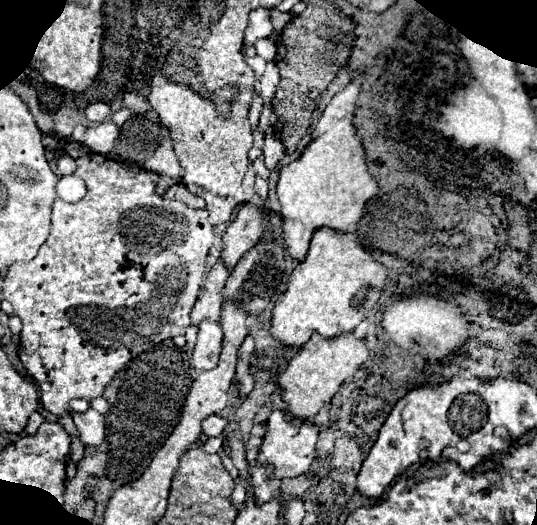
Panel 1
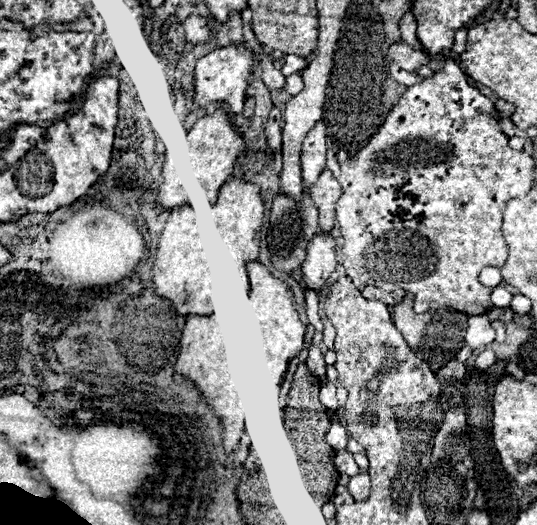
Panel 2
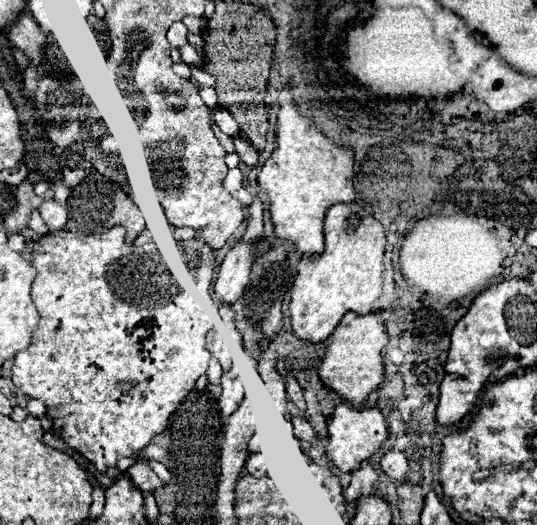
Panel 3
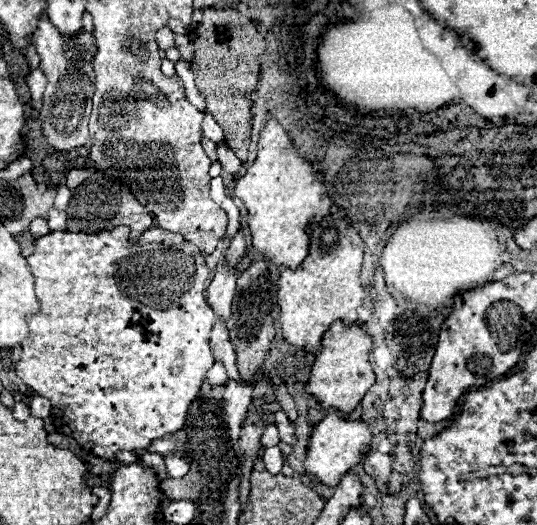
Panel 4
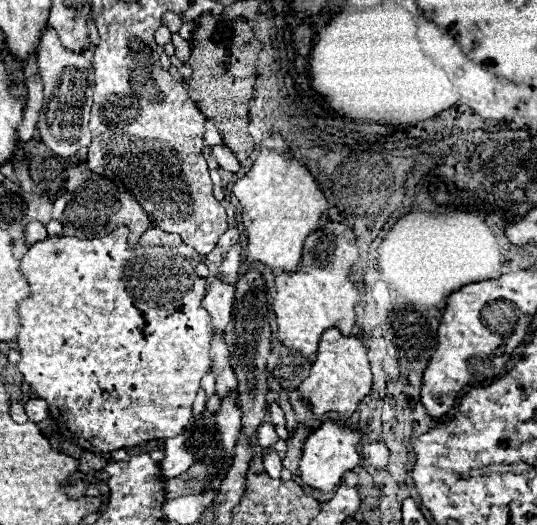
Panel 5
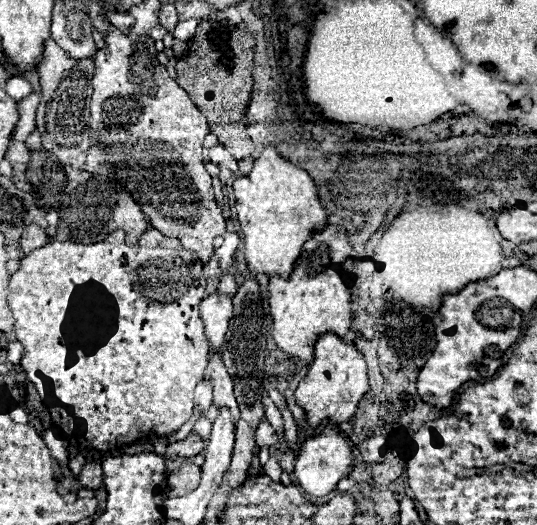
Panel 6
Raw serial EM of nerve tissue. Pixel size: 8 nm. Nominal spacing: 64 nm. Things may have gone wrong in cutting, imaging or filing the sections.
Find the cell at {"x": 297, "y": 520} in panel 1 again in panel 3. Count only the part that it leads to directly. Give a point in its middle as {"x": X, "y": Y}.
{"x": 394, "y": 463}

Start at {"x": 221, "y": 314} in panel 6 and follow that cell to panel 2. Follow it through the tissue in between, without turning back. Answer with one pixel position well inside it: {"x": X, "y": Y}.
{"x": 319, "y": 262}

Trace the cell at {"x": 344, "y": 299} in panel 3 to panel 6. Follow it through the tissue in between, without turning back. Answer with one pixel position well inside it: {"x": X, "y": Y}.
{"x": 314, "y": 301}

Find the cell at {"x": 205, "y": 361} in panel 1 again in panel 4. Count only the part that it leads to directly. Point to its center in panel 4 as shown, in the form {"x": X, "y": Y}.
{"x": 238, "y": 398}

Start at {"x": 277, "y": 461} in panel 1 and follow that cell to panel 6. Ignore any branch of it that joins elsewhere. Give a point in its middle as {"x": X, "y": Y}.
{"x": 323, "y": 462}

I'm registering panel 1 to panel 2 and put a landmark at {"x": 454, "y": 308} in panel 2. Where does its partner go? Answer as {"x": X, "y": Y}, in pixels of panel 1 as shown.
{"x": 115, "y": 166}

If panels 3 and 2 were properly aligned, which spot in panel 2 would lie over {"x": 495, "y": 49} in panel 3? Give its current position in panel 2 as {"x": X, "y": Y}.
{"x": 22, "y": 453}

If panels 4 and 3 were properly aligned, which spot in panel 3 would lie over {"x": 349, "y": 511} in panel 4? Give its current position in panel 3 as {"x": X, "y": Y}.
{"x": 364, "y": 505}

